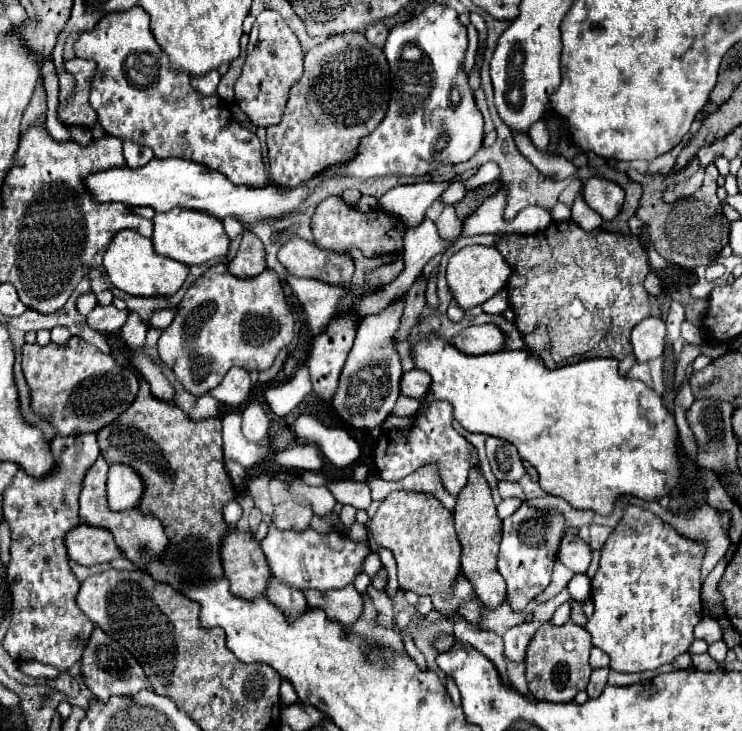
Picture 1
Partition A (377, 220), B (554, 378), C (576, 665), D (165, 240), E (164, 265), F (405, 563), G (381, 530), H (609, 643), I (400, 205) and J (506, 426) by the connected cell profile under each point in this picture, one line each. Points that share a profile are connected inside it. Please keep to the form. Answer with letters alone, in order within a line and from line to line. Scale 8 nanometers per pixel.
A
B J
C
D
E
F G
H
I

